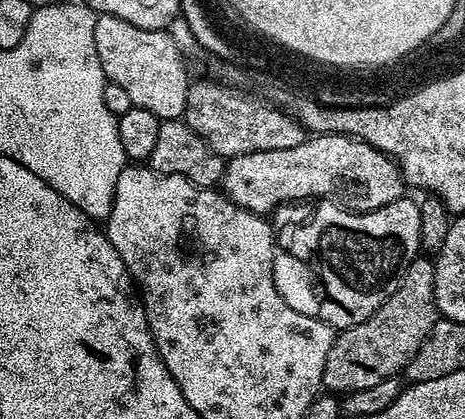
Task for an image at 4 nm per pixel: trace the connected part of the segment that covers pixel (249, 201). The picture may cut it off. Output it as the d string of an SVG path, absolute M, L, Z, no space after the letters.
M317 134L315 136L305 137L302 144L298 144L298 148L282 148L274 152L250 152L242 156L234 156L227 159L224 167L224 180L222 183L223 193L228 195L229 200L234 204L238 204L242 208L246 208L250 212L259 214L261 216L271 215L271 210L279 208L283 202L296 202L299 198L337 198L337 203L343 204L347 209L353 212L363 212L366 210L377 210L386 204L390 204L394 200L398 200L405 193L406 183L402 175L400 175L400 167L388 157L383 154L378 148L374 148L370 144L363 142L361 138L352 138L349 134Z

